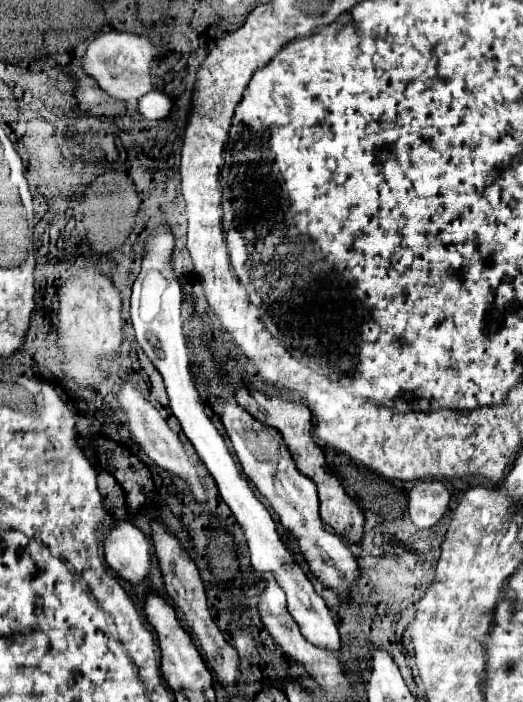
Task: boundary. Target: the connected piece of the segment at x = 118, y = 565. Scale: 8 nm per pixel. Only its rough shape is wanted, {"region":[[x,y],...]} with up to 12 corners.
{"region":[[130,521],[104,539],[104,557],[132,587],[150,573],[150,541]]}

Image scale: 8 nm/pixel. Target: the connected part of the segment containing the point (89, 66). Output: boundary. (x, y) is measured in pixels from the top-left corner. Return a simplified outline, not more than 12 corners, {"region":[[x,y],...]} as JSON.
{"region":[[110,31],[80,67],[110,97],[152,91],[148,37]]}

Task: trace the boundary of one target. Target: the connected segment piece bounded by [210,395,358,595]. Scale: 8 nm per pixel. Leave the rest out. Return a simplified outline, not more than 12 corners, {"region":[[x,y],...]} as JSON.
{"region":[[226,397],[210,405],[244,475],[328,587],[358,565],[324,529],[318,493],[274,427]]}

